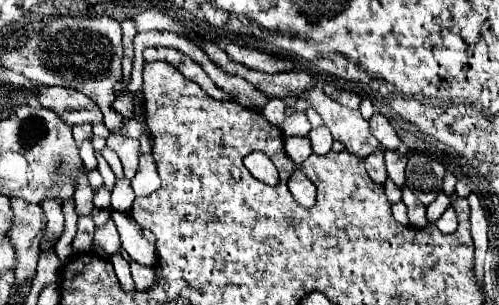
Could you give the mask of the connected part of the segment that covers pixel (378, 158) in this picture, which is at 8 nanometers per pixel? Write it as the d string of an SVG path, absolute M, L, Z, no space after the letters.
M377 150L373 152L371 156L365 158L365 168L367 168L367 174L371 176L373 182L377 184L383 184L387 180L387 172L385 172L385 162L383 162L383 154Z

